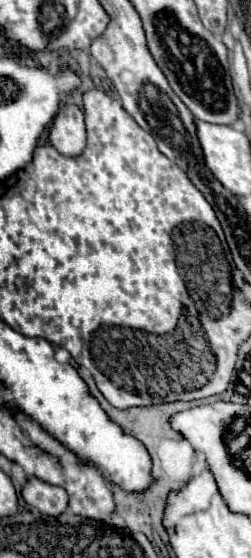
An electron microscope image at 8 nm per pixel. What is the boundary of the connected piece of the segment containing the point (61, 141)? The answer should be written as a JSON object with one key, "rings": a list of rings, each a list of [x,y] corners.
{"rings":[[[64,106],[52,126],[50,126],[50,142],[64,156],[80,156],[86,146],[86,128],[84,114],[78,106]]]}

